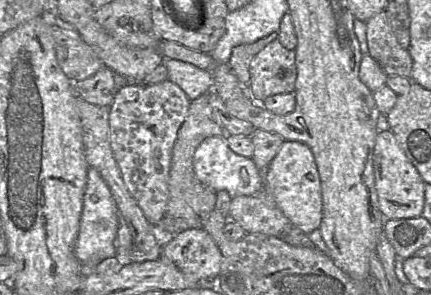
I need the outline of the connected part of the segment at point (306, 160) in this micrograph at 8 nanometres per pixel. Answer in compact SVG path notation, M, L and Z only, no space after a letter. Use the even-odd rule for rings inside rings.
M284 140L265 170L265 190L295 228L309 235L320 227L323 216L320 177L313 153L305 143Z

